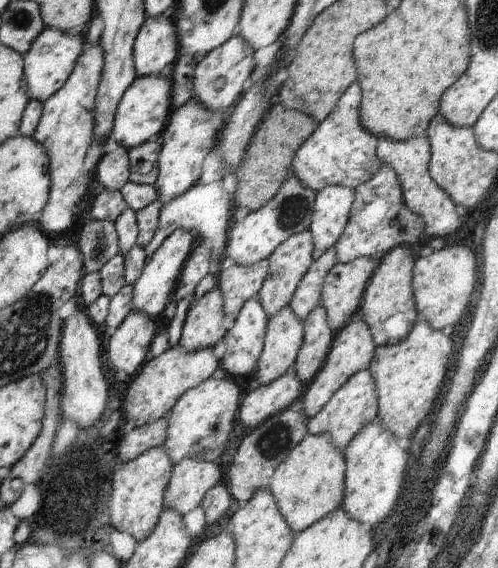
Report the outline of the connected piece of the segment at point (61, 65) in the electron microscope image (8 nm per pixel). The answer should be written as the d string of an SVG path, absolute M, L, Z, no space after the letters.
M46 27L40 37L32 44L32 49L24 54L27 89L31 100L22 118L21 135L34 136L44 111L44 102L48 101L56 92L59 92L65 86L69 77L72 76L77 61L84 52L85 43L86 39L79 33Z

